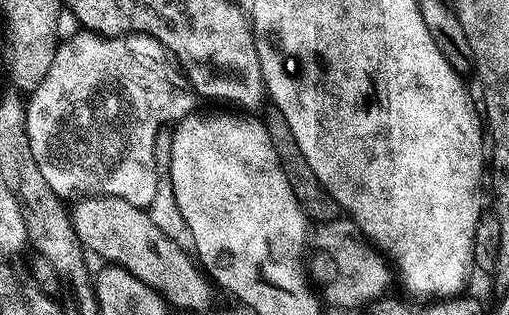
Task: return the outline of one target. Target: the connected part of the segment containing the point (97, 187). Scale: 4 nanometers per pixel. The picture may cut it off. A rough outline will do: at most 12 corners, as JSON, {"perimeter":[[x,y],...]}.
{"perimeter":[[151,34],[64,37],[26,99],[58,198],[150,207],[197,95]]}

